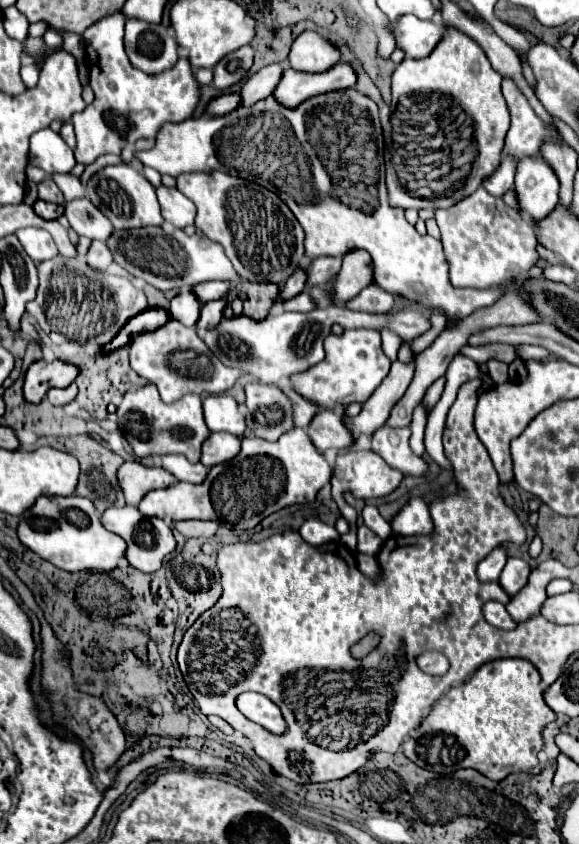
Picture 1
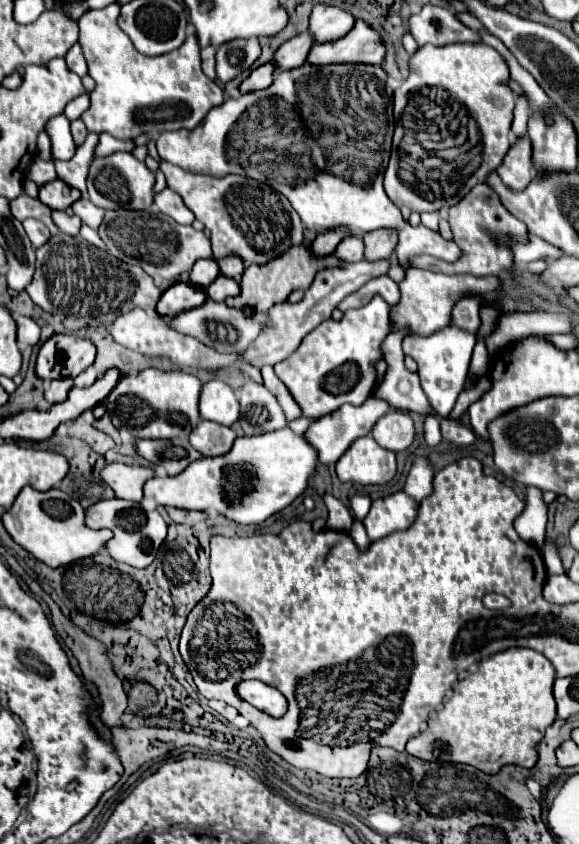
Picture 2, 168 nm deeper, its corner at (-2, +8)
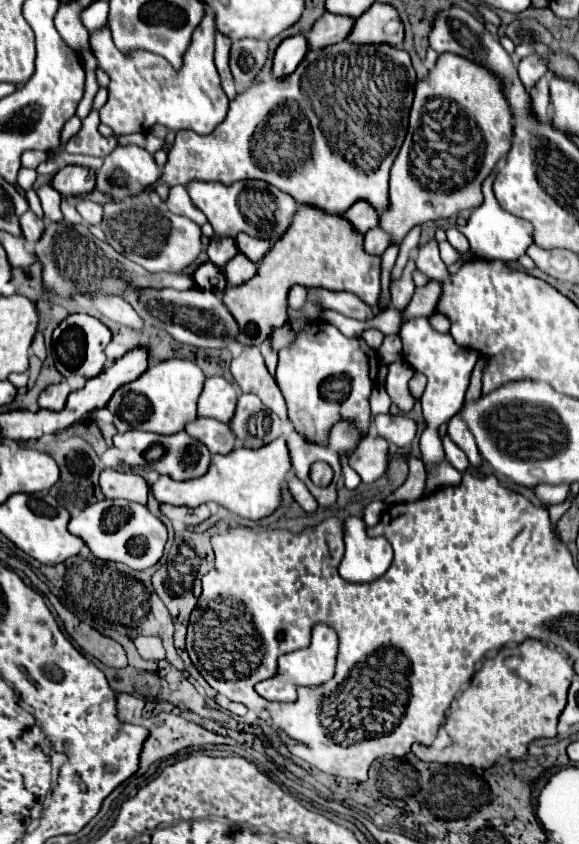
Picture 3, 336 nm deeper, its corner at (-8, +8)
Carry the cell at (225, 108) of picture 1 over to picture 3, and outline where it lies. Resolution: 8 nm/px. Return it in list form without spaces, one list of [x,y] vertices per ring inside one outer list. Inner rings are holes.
[[[296,34],[296,36],[286,38],[278,46],[276,56],[274,56],[274,66],[272,66],[274,78],[290,76],[290,72],[296,70],[296,66],[306,56],[306,52],[308,52],[308,40],[304,34]]]

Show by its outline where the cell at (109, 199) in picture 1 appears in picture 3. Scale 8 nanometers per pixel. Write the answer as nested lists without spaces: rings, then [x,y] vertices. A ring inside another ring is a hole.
[[[116,146],[108,158],[104,158],[102,168],[98,170],[96,178],[96,188],[112,194],[116,200],[126,200],[132,196],[140,196],[150,184],[154,184],[160,178],[160,168],[154,162],[154,156],[146,152],[140,146]]]

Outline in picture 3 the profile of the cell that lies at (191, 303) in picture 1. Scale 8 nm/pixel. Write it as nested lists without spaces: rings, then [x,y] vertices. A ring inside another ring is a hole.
[[[214,236],[210,240],[210,246],[208,246],[208,256],[210,256],[210,262],[216,264],[216,266],[224,266],[230,258],[234,258],[238,254],[236,250],[236,242],[234,238],[220,238],[220,236]]]

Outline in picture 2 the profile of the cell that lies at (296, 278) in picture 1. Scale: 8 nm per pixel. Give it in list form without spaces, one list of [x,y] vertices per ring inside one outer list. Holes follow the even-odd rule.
[[[330,230],[330,232],[324,232],[320,236],[316,236],[310,244],[310,248],[314,250],[314,254],[322,256],[322,254],[332,254],[334,248],[338,246],[338,242],[346,236],[346,230]]]

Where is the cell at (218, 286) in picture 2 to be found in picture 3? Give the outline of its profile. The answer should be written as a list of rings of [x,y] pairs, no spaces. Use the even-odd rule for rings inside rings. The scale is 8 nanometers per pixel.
[[[236,254],[236,258],[232,258],[226,266],[224,266],[224,274],[228,278],[228,286],[238,286],[242,282],[248,282],[258,270],[258,264],[244,258],[244,254]]]

